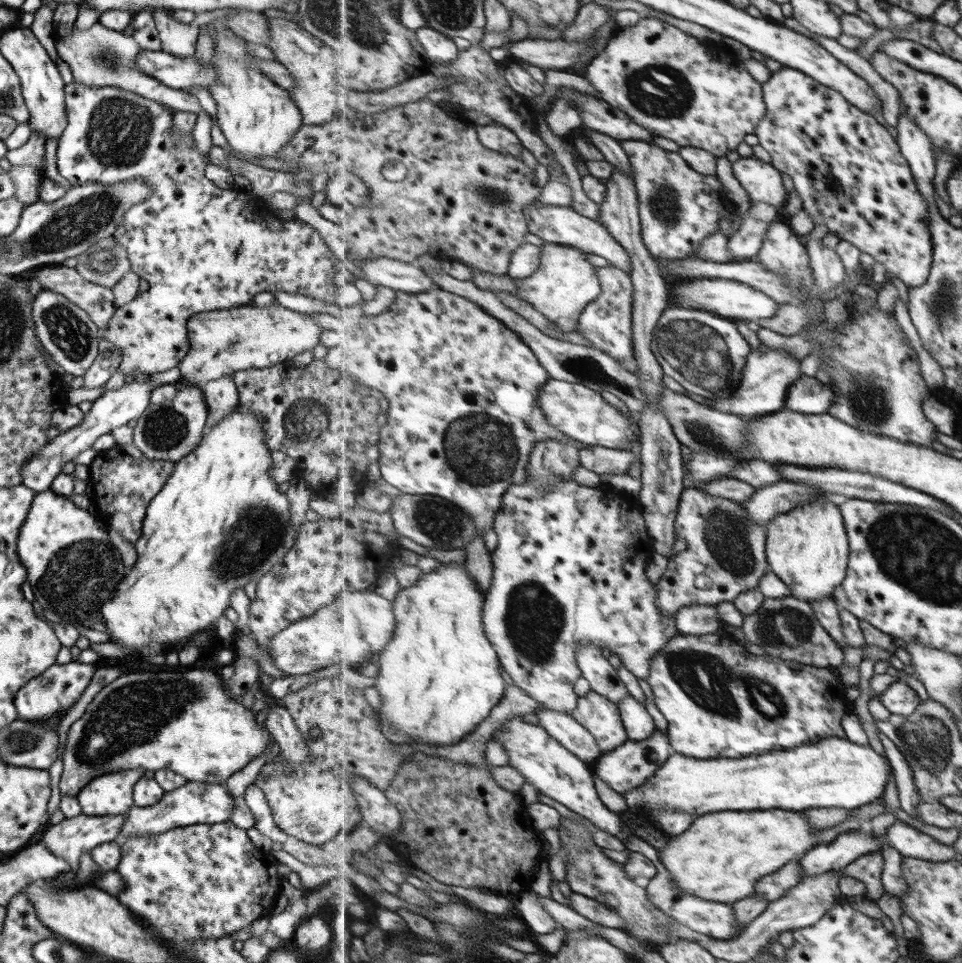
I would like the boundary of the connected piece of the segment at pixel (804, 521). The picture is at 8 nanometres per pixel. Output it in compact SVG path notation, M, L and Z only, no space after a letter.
M817 499L807 501L786 513L779 513L767 528L767 562L782 582L791 590L791 595L805 602L834 598L835 590L842 585L850 565L850 537L840 504L835 500Z

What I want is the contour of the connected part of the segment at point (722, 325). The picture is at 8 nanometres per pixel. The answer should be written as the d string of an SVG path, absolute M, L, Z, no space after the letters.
M667 307L663 310L657 328L653 330L651 342L653 354L663 368L663 374L671 377L680 384L685 391L701 395L704 398L715 397L730 399L742 380L743 369L746 367L748 356L753 348L746 337L738 330L736 320L720 317L716 313L693 308Z

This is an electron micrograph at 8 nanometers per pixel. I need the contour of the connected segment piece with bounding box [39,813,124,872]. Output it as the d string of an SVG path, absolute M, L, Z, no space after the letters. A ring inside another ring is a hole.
M78 814L73 818L63 819L57 824L49 826L42 832L40 843L45 848L59 858L64 858L69 863L71 870L77 870L79 864L79 856L82 852L90 852L98 844L117 840L117 834L124 823L124 814L116 814L115 816L87 816L86 814Z

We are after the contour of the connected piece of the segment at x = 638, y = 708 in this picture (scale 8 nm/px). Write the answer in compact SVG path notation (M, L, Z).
M630 694L618 707L630 740L647 740L656 733L655 719L642 701Z

